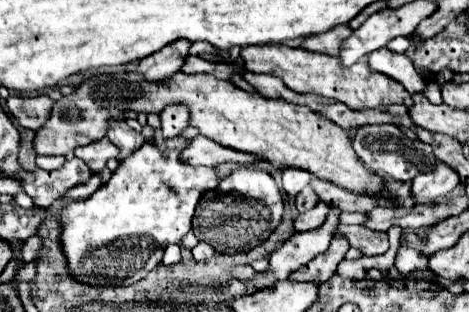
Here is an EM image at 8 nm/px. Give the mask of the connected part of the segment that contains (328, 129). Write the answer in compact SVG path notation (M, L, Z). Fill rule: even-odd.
M127 70L91 76L83 80L71 96L63 96L53 104L51 116L37 132L33 146L37 154L65 156L77 146L101 140L109 130L109 122L125 120L127 110L137 114L161 114L169 104L185 104L189 108L189 124L221 146L249 152L271 162L279 170L301 168L349 192L383 196L389 204L395 204L393 194L387 190L387 182L359 162L347 130L333 120L307 106L289 104L281 98L265 98L259 92L245 92L235 88L229 80L219 80L209 74L177 72L159 82L149 82L143 74Z

